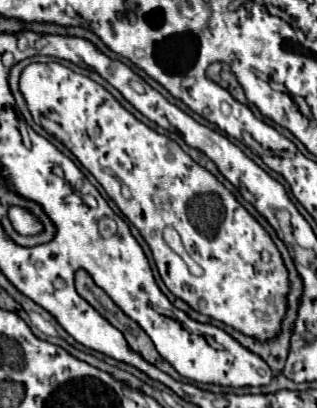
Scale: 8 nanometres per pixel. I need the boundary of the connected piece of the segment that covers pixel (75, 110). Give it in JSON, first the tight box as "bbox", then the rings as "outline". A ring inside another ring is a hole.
{"bbox":[20,63,290,343],"outline":[[[30,63],[20,75],[20,93],[34,123],[44,127],[74,153],[82,167],[96,177],[108,197],[118,205],[122,215],[126,215],[140,231],[170,293],[186,301],[194,311],[230,325],[232,329],[262,343],[280,335],[290,293],[290,277],[284,259],[266,229],[210,171],[186,155],[176,141],[138,121],[102,85],[60,63]],[[120,183],[130,189],[130,199],[122,197]]]}

